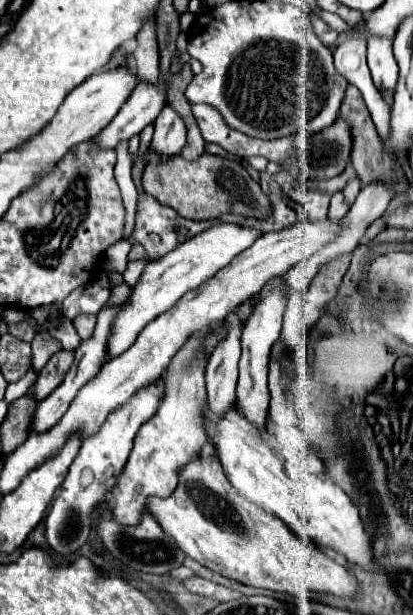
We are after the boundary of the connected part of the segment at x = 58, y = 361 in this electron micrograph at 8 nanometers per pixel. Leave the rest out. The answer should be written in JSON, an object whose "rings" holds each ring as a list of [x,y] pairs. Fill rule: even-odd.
{"rings":[[[61,349],[57,351],[49,361],[47,365],[43,367],[43,371],[39,373],[39,379],[35,383],[35,389],[33,389],[33,395],[37,401],[45,399],[57,385],[61,385],[65,373],[69,371],[71,363],[74,361],[74,352]]]}

